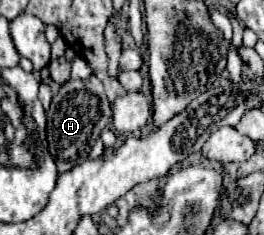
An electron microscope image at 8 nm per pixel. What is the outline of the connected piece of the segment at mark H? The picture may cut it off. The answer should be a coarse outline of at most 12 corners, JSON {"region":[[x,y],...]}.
{"region":[[96,76],[52,98],[48,152],[58,172],[82,164],[112,104]]}

